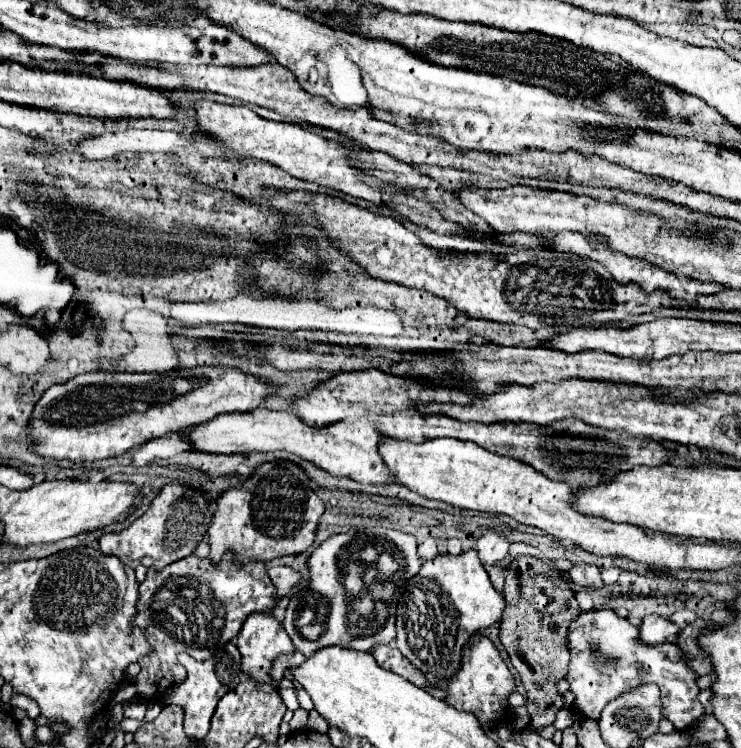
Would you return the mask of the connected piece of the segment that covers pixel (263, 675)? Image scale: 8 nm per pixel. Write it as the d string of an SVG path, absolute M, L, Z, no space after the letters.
M254 612L242 624L236 636L236 646L242 654L242 670L254 680L270 682L268 670L276 656L292 654L294 644L282 630L282 624L266 612Z

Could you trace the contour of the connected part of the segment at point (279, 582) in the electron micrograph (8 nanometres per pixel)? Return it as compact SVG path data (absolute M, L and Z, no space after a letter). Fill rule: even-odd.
M274 566L268 570L268 576L276 588L276 598L282 598L292 586L300 582L300 574L290 566Z

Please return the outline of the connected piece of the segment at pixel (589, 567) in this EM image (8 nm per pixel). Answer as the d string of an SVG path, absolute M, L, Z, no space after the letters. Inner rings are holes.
M578 564L578 566L570 568L568 576L570 576L570 580L574 584L584 586L584 588L600 588L600 586L604 586L602 578L600 578L600 570L594 564Z

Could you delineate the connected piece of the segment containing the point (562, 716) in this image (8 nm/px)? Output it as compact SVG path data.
M560 710L560 712L556 712L556 720L554 720L554 726L558 728L558 730L564 730L569 726L572 726L572 722L574 722L574 714L572 714L572 710Z

